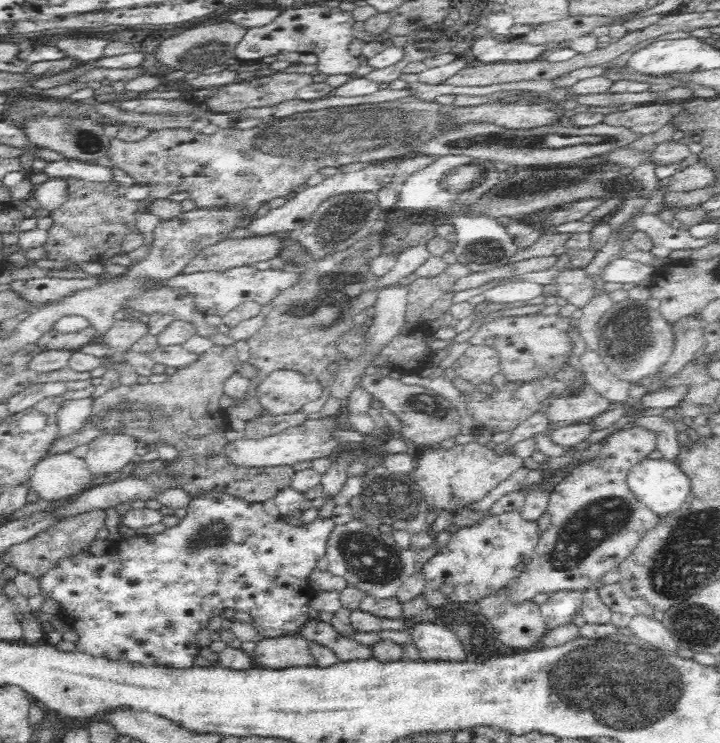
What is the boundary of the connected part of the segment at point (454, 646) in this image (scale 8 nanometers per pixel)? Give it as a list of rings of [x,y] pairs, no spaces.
[[[416,620],[409,630],[415,655],[422,660],[465,660],[457,634],[435,622]]]

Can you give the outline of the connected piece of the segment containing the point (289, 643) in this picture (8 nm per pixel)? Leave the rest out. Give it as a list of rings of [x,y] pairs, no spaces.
[[[286,636],[267,637],[256,640],[257,647],[252,653],[254,666],[264,669],[282,669],[290,668],[293,665],[307,665],[308,667],[316,666],[317,662],[310,649],[308,641],[302,636]]]

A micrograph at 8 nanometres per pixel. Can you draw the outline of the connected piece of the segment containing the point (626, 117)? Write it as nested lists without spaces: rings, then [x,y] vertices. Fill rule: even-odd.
[[[652,102],[646,105],[636,105],[622,112],[606,114],[604,124],[625,126],[634,132],[647,135],[671,124],[673,113],[664,102]]]

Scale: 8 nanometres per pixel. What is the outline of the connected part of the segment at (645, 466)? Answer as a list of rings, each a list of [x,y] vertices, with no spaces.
[[[647,458],[631,468],[627,476],[627,484],[631,491],[651,512],[660,518],[674,514],[684,504],[691,493],[691,482],[683,469],[676,463],[666,459]]]

